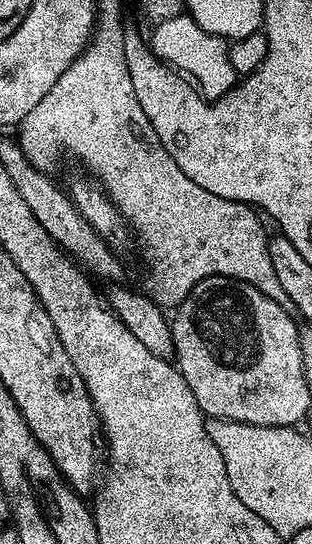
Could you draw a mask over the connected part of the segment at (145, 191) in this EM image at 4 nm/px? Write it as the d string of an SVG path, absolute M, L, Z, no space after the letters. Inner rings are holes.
M95 28L94 36L90 42L86 44L86 53L102 52L102 61L98 57L94 57L91 61L87 59L79 59L73 61L68 67L68 71L64 71L64 75L60 75L60 79L56 79L56 84L52 87L52 91L48 91L48 95L44 95L44 99L40 99L40 103L36 103L36 107L32 107L32 111L28 111L28 115L22 120L20 132L17 134L16 140L20 148L23 149L27 159L38 169L43 171L49 170L49 165L58 157L58 148L63 145L70 153L75 153L88 168L91 169L93 176L97 178L103 189L106 190L114 206L123 218L128 222L129 228L138 232L138 237L142 240L142 245L146 248L146 261L150 264L150 274L146 277L145 292L151 301L162 306L163 310L173 311L178 308L184 298L192 291L192 287L196 287L196 283L200 283L200 279L208 279L209 277L233 277L236 281L245 281L246 284L256 287L256 291L260 291L264 295L268 295L268 299L272 299L280 307L284 307L284 311L288 314L295 312L292 299L288 299L288 295L284 291L284 287L280 287L280 279L276 279L276 271L272 267L272 259L268 255L268 232L262 226L263 218L251 206L245 205L243 201L233 201L232 199L224 199L220 195L212 195L212 191L204 191L204 187L200 187L192 179L188 179L188 175L184 175L184 171L180 171L180 167L176 167L176 163L172 159L172 155L168 155L168 151L164 151L164 147L160 143L160 139L156 135L156 131L152 127L152 123L148 123L148 115L144 115L144 107L140 107L140 99L136 99L136 91L132 87L132 78L128 75L128 59L124 59L124 39L126 33L123 31L108 31L106 29ZM90 73L94 76L94 94L90 94L90 89L86 85L82 85L89 79Z

